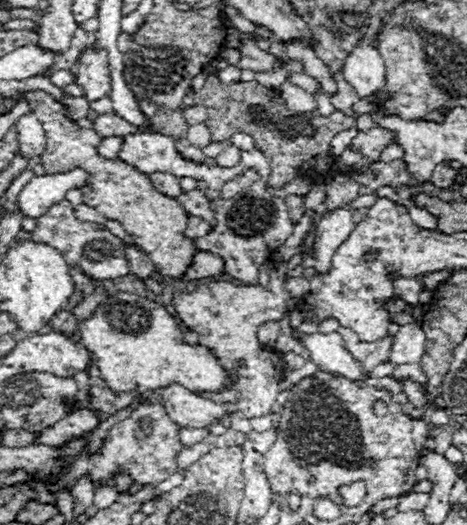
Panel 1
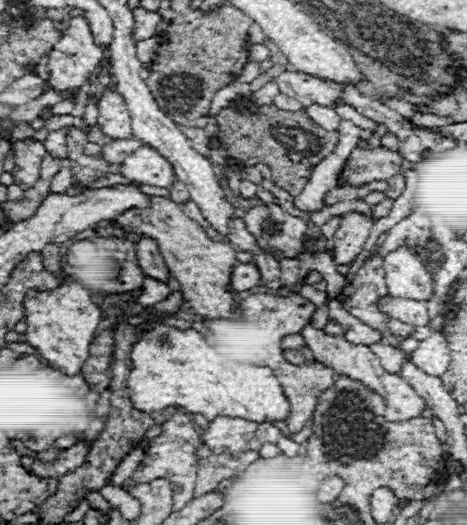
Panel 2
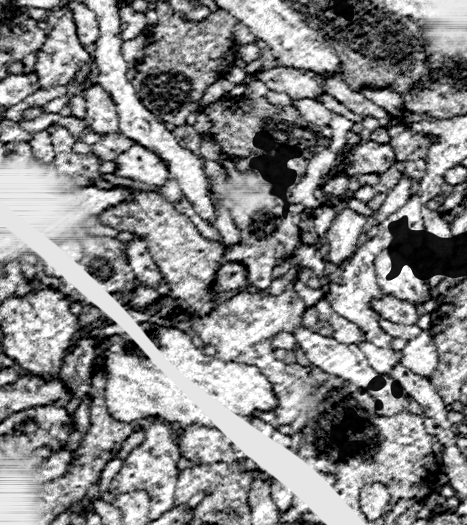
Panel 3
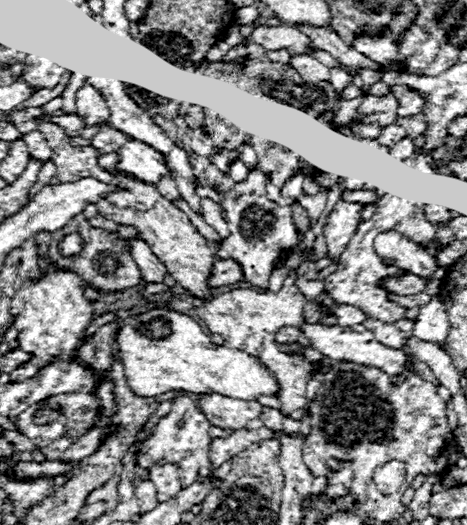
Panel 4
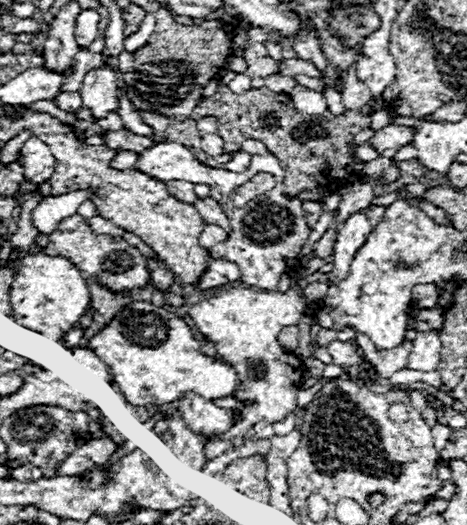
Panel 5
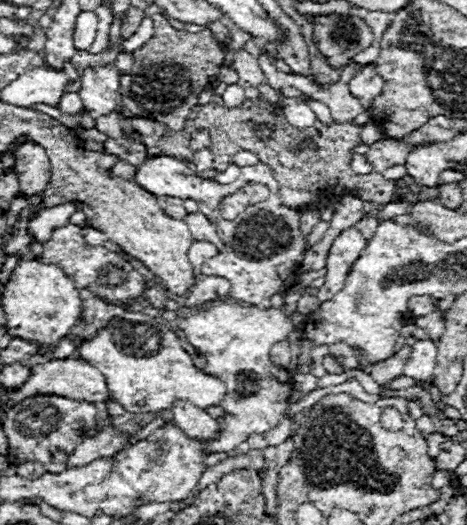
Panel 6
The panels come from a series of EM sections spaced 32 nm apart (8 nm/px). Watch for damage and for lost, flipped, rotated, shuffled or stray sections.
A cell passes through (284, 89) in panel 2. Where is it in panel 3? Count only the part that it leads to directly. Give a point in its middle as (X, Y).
(298, 85)

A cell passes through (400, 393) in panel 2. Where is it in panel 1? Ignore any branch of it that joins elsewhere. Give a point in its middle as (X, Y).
(328, 351)

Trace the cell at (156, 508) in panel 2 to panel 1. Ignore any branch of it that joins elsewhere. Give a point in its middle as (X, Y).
(122, 481)

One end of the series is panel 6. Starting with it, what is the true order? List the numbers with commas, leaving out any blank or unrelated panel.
6, 5, 1, 4, 3, 2

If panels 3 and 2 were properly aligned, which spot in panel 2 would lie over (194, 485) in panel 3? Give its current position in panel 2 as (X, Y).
(218, 474)

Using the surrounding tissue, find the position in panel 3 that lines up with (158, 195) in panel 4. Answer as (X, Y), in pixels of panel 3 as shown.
(163, 201)

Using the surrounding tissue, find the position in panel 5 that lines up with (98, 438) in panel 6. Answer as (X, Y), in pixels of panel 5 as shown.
(94, 445)

